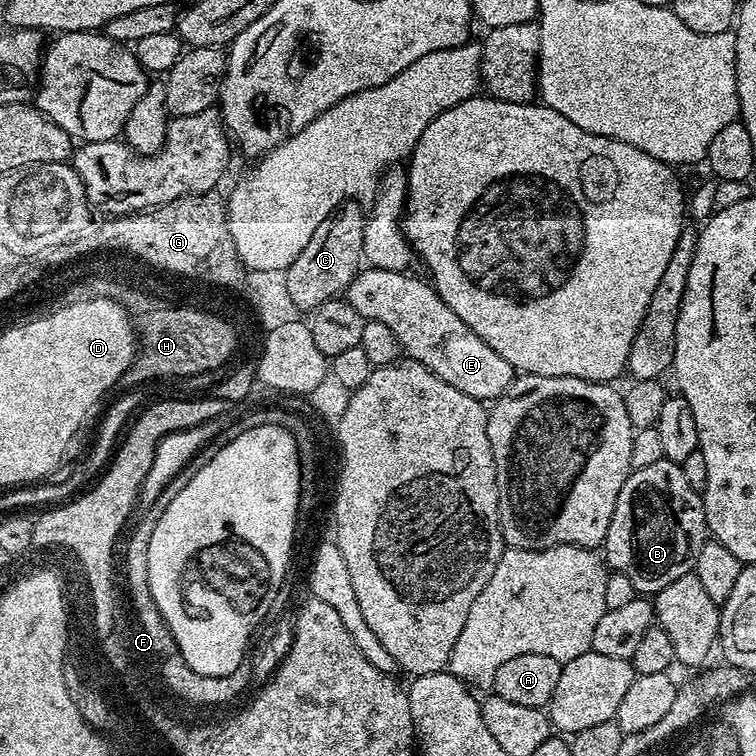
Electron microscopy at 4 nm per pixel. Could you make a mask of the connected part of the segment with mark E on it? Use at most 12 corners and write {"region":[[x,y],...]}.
{"region":[[365,267],[346,301],[481,402],[514,370],[427,279]]}

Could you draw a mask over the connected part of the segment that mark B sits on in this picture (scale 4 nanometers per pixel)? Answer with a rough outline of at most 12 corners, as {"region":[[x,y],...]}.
{"region":[[677,461],[629,472],[602,556],[637,593],[693,571],[703,495]]}

